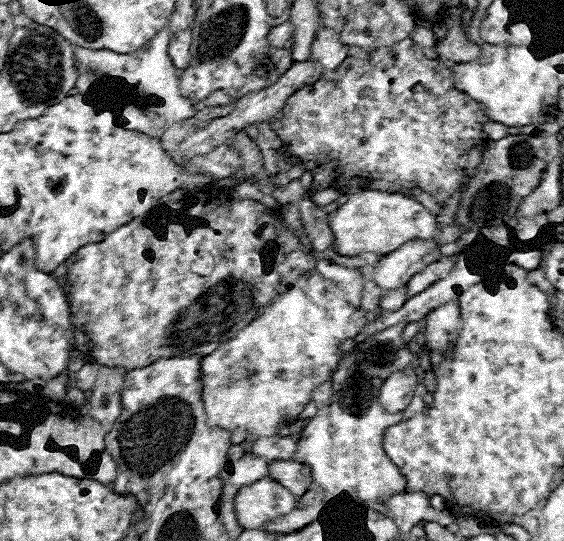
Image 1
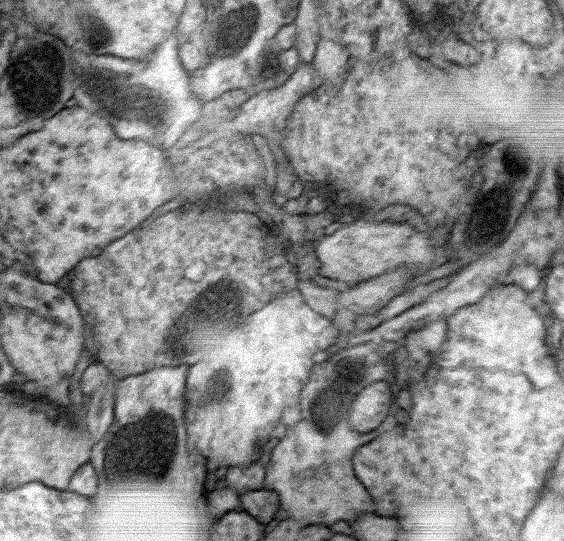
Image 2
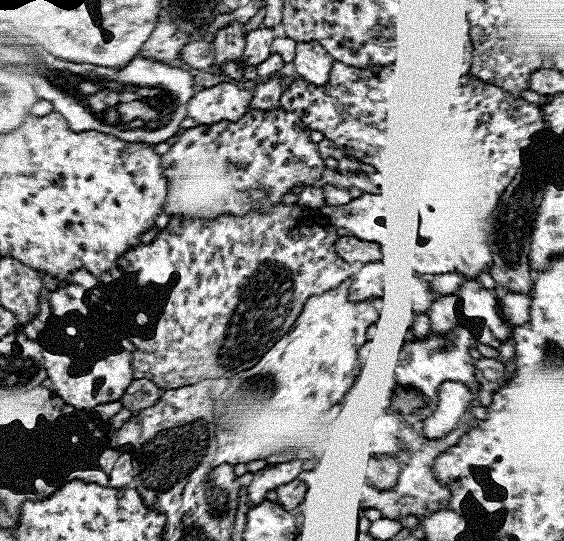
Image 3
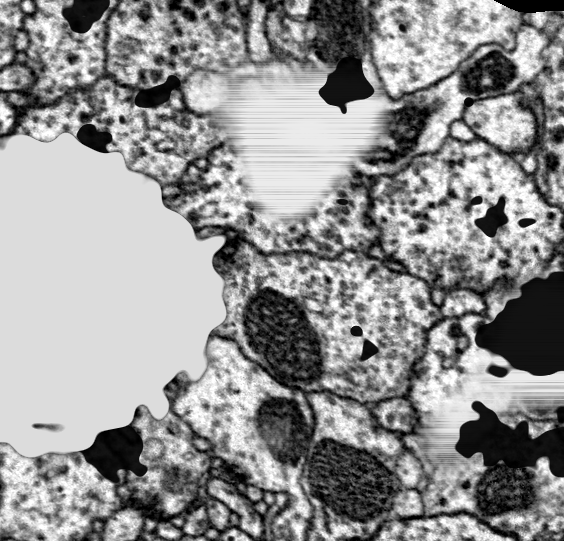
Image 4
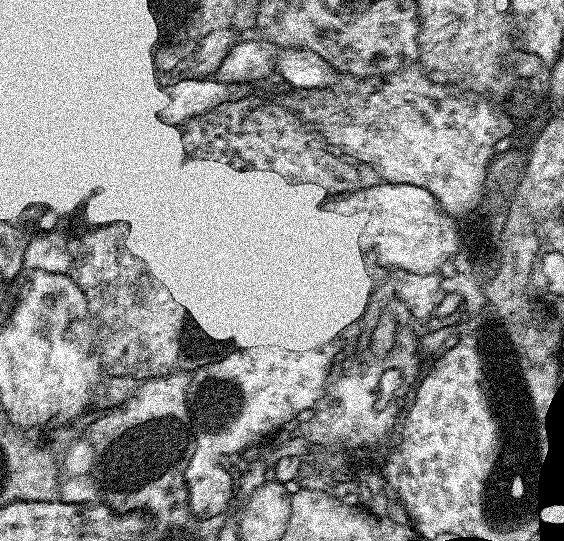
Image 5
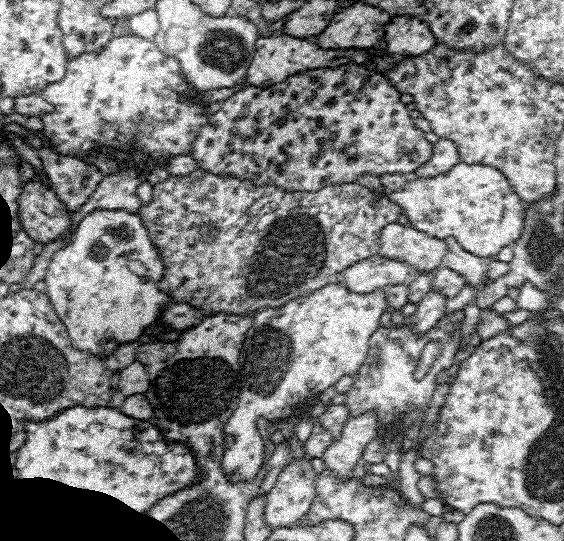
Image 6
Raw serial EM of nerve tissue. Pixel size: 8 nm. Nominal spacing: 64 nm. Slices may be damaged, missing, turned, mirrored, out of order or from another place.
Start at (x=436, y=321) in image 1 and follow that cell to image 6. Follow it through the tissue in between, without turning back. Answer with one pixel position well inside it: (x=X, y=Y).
(x=473, y=267)

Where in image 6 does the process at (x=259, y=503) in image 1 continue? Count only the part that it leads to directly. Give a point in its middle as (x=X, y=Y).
(x=294, y=494)

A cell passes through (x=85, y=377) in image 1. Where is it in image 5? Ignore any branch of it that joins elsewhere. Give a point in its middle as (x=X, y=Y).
(x=113, y=392)

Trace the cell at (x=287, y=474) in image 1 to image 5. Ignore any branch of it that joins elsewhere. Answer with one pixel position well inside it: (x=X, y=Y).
(x=289, y=466)

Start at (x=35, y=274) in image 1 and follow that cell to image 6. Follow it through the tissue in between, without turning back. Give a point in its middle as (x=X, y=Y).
(x=102, y=304)

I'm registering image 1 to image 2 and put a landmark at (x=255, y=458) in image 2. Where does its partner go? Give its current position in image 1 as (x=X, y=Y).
(x=285, y=434)

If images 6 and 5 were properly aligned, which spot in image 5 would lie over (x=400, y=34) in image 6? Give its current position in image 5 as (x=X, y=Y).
(x=300, y=69)

